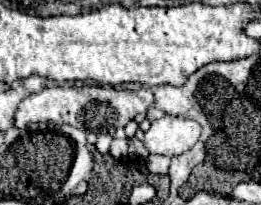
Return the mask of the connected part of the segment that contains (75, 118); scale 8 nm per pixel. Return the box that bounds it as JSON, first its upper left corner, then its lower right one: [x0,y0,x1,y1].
[16,86,154,134]

